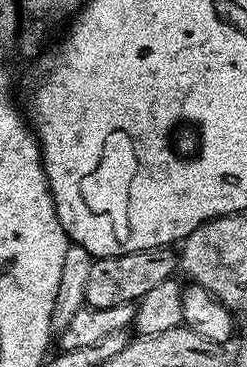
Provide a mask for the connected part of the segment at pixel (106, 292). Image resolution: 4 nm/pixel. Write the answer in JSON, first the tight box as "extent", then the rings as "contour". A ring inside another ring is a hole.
{"extent":[85,246,179,309],"contour":[[[156,246],[123,256],[107,256],[94,261],[91,277],[87,279],[85,306],[95,309],[114,308],[140,302],[151,288],[163,284],[163,280],[174,277],[179,270],[179,254],[173,246]]]}

